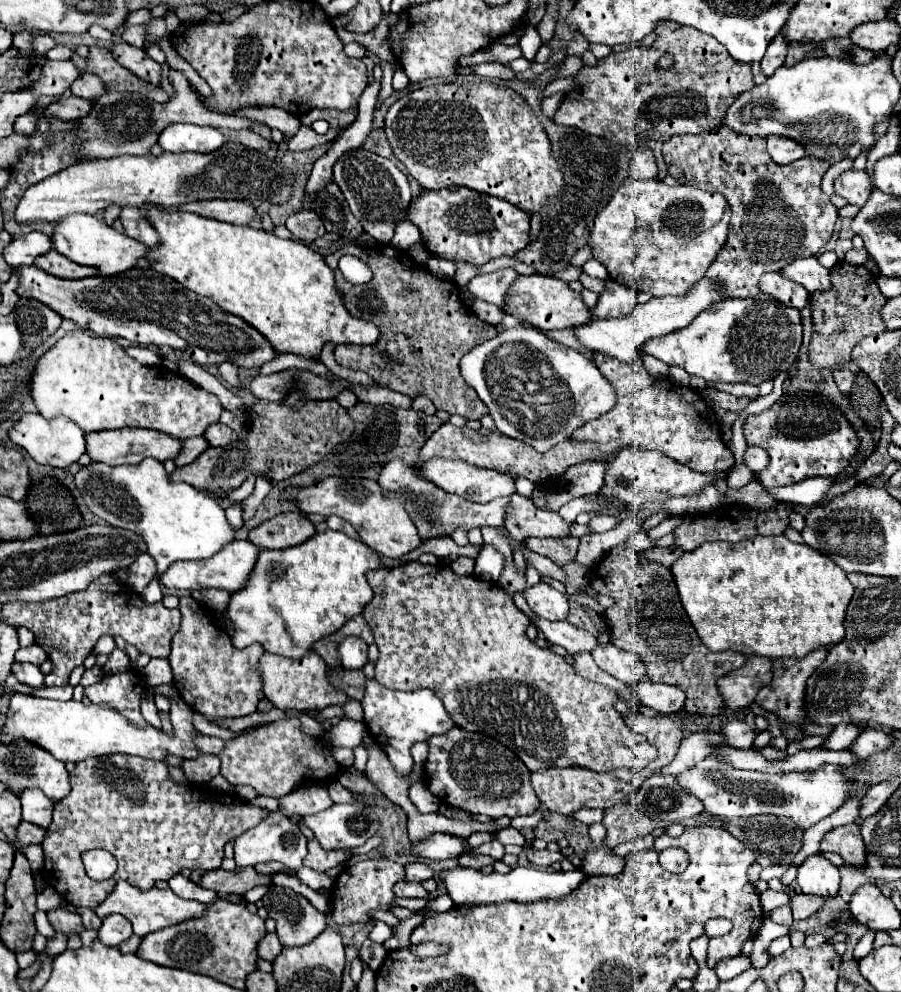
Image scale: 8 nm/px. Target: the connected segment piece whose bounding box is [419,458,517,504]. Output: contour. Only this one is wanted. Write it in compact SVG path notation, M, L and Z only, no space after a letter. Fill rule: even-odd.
M445 458L429 460L419 468L419 474L425 480L431 480L439 488L443 488L445 492L451 492L451 494L457 494L457 496L461 496L465 500L481 502L481 504L491 502L491 500L495 500L499 496L511 496L513 492L517 492L515 482L513 482L511 476L507 476L503 472L497 472L493 468L477 468L477 466L461 462L461 460L445 460Z

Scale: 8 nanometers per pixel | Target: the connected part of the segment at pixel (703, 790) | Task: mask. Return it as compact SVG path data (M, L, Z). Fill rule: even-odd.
M712 756L698 762L693 770L679 774L677 782L693 792L705 804L705 810L715 816L743 818L773 814L791 818L799 828L811 828L821 818L835 812L847 800L847 794L853 788L853 782L849 782L837 766L821 766L817 772L809 774L767 776L763 772L739 772L735 768L727 768L727 764L719 764Z

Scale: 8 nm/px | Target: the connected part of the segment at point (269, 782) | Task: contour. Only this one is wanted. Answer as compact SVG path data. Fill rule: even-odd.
M287 718L271 726L241 734L235 740L229 740L225 750L219 754L221 774L233 786L249 784L261 796L271 798L281 798L289 794L295 788L295 784L303 778L309 778L313 782L337 778L339 764L333 760L331 748L323 746L317 738L303 734L299 726L301 722L297 718Z

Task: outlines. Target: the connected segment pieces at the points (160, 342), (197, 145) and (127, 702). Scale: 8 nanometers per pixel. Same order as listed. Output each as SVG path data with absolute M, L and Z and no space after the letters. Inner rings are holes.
M23 266L17 270L21 284L17 288L17 294L25 298L35 298L43 304L47 304L51 310L61 314L63 318L75 320L83 330L89 330L97 336L105 338L125 338L133 344L155 344L155 346L171 346L175 350L181 350L191 362L197 364L221 364L221 362L233 362L243 368L259 368L265 362L273 360L277 352L271 348L271 344L253 328L247 326L245 320L227 314L215 302L209 298L203 298L185 286L177 284L173 278L155 272L151 268L131 268L119 276L93 276L83 280L63 280L57 276L51 276L39 268Z
M171 124L159 134L159 144L165 152L213 152L225 142L223 134L213 126Z
M125 670L125 672L117 672L117 674L105 674L97 684L87 686L83 690L83 694L93 704L101 704L101 706L117 710L133 726L137 726L137 728L147 726L145 718L141 716L141 708L139 708L139 702L145 694L145 684L143 684L143 678L139 676L139 672Z

